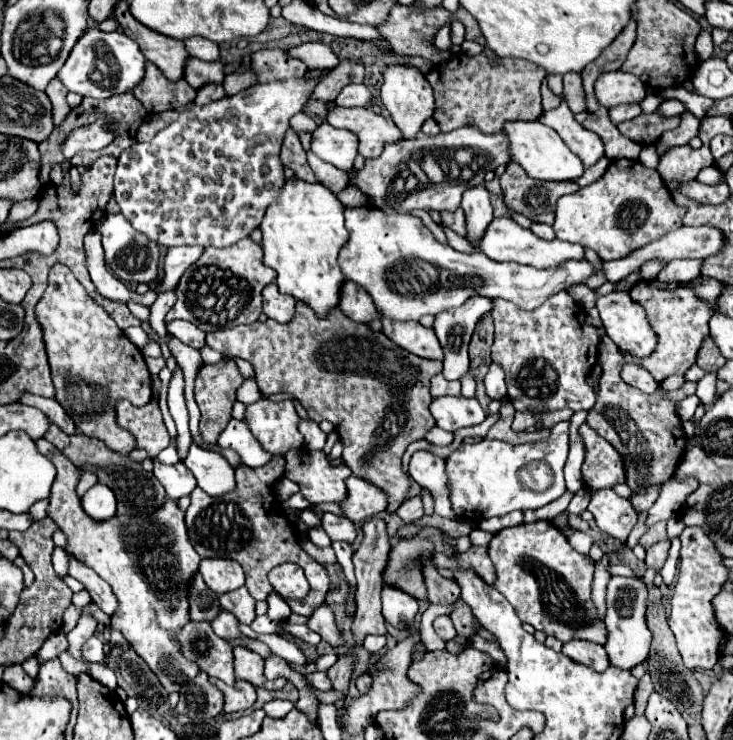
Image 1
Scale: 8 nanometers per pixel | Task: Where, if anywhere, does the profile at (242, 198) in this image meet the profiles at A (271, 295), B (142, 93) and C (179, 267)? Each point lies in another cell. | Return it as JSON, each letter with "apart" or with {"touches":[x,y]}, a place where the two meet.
{"A":"apart","B":{"touches":[186,105]},"C":{"touches":[186,245]}}

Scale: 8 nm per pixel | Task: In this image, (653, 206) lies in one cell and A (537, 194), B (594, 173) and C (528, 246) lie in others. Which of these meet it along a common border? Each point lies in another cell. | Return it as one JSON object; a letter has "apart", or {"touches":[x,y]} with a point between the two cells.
{"A":{"touches":[556,203]},"B":{"touches":[597,178]},"C":{"touches":[571,242]}}

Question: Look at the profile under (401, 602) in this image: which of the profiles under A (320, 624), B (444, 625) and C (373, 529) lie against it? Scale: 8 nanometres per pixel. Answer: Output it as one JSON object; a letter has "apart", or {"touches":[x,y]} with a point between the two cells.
{"A":"apart","B":"apart","C":{"touches":[381,604]}}

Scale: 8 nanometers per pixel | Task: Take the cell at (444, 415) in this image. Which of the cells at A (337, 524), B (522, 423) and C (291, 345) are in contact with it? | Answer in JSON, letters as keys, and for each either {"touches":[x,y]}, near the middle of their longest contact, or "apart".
{"A":"apart","B":"apart","C":{"touches":[430,412]}}

